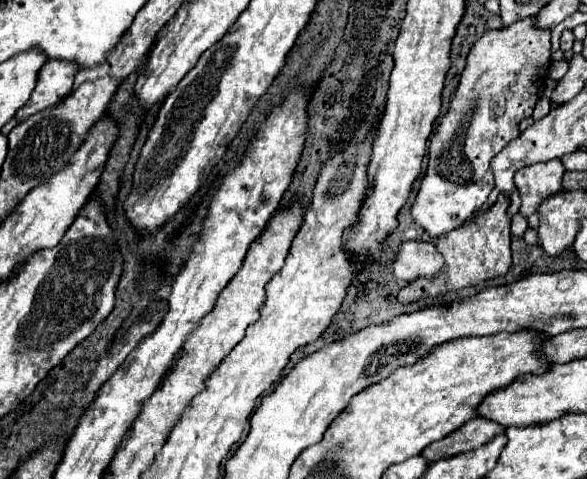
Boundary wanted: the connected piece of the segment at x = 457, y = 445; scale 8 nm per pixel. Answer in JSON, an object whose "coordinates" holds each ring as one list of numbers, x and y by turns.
{"coordinates":[[475,416,475,418,467,420,459,430,451,432,447,438,427,446,427,450,423,450,423,454,427,454,431,458,431,462,435,462,435,460,441,460,447,456,469,452,469,450,475,450,475,448,487,444,503,430,505,428,501,424,487,420,483,416]]}

